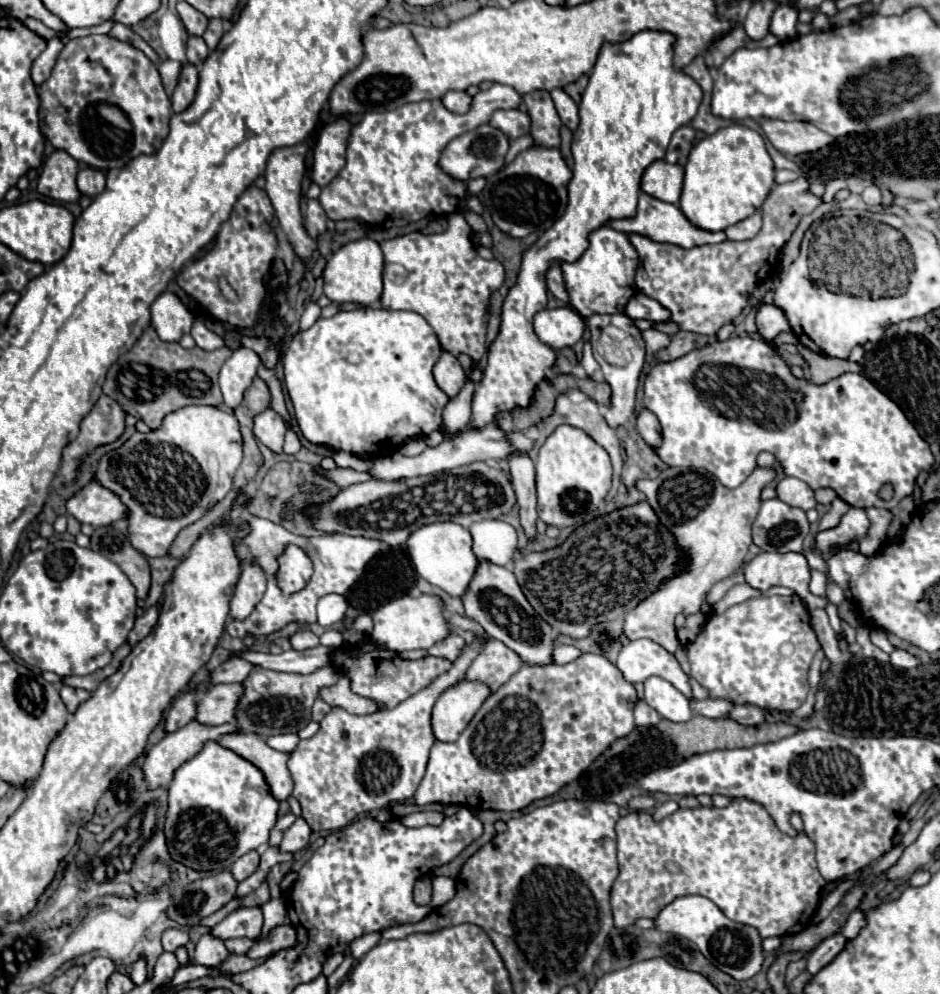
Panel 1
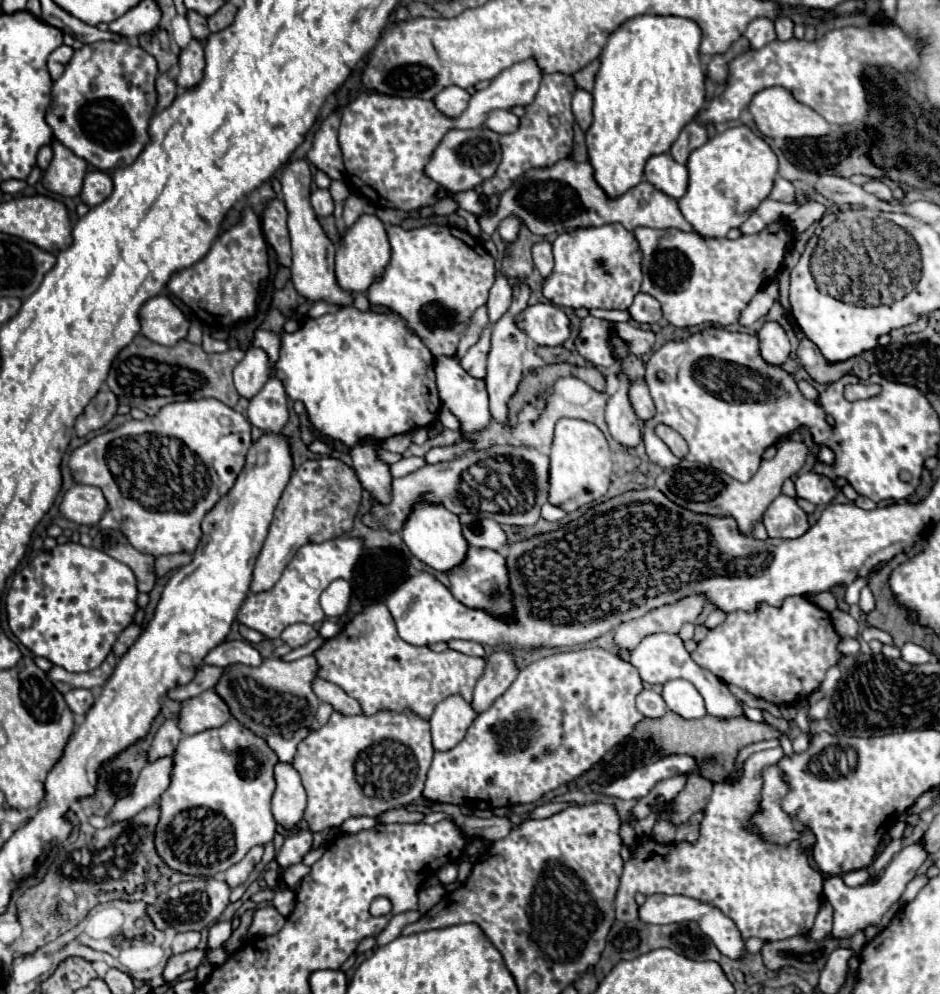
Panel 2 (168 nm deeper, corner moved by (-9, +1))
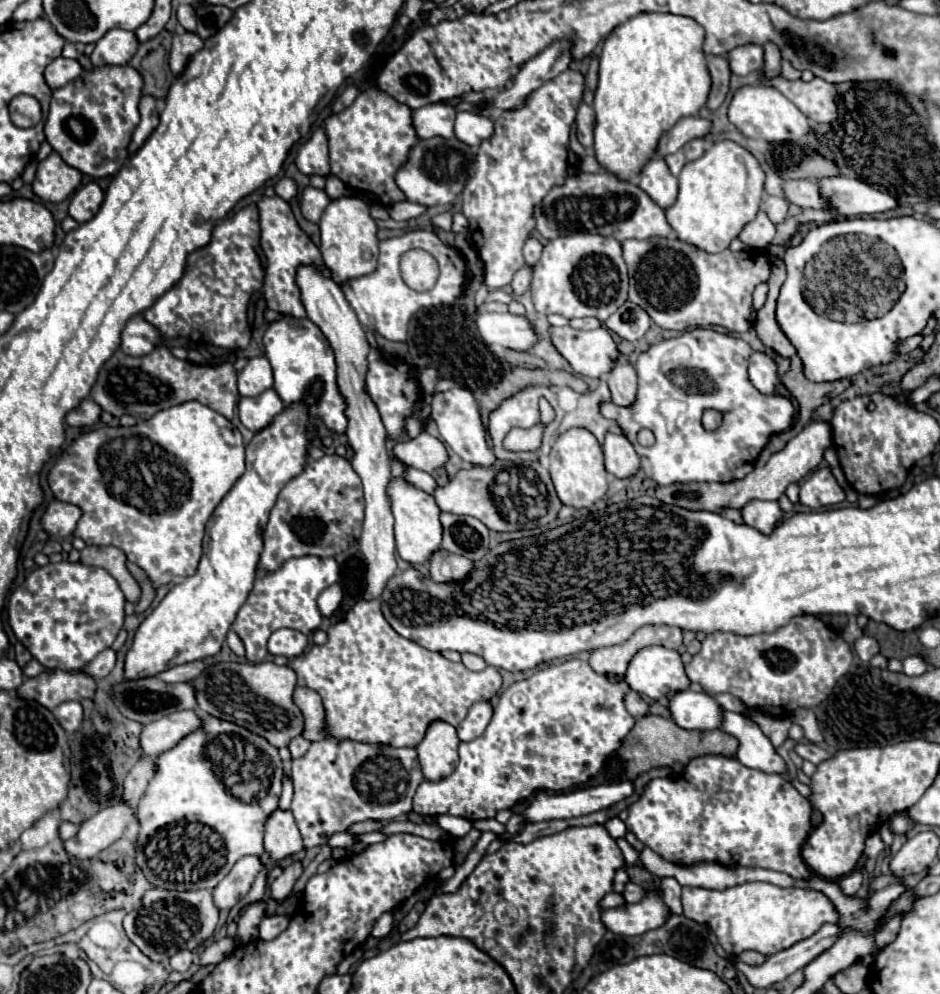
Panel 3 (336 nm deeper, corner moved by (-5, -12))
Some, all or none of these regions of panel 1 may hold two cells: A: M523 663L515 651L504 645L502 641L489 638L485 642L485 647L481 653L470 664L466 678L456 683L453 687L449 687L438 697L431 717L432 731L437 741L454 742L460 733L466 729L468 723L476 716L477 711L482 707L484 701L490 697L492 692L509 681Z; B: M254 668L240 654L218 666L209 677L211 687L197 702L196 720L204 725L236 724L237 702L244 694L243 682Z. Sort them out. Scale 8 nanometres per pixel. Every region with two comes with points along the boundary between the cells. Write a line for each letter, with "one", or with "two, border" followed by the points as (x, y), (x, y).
A: two, border (465, 679), (481, 680), (492, 691)
B: two, border (242, 683), (213, 683), (211, 685)

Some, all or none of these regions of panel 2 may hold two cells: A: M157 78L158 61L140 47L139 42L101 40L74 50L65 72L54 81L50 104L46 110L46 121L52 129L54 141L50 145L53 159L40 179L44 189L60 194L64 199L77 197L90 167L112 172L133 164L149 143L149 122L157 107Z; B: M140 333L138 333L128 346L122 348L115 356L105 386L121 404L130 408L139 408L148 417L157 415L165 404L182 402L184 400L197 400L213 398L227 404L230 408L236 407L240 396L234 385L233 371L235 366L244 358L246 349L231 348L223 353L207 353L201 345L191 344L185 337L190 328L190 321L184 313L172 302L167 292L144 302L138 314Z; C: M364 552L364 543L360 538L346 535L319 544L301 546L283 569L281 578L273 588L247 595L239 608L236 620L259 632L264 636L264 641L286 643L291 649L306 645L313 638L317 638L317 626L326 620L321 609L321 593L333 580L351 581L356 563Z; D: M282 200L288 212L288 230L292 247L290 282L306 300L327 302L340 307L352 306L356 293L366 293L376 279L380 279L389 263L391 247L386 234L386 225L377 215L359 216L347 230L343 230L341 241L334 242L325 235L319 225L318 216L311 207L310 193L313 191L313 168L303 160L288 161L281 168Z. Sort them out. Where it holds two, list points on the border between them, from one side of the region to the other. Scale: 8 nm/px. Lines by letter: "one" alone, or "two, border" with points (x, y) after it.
A: two, border (54, 139), (60, 141), (84, 159), (89, 167)
B: two, border (139, 333), (164, 346), (171, 346), (180, 339), (184, 339)
C: two, border (316, 626), (303, 622), (291, 623), (280, 632), (279, 640)
D: two, border (335, 242), (333, 263), (336, 281), (343, 288), (355, 293)

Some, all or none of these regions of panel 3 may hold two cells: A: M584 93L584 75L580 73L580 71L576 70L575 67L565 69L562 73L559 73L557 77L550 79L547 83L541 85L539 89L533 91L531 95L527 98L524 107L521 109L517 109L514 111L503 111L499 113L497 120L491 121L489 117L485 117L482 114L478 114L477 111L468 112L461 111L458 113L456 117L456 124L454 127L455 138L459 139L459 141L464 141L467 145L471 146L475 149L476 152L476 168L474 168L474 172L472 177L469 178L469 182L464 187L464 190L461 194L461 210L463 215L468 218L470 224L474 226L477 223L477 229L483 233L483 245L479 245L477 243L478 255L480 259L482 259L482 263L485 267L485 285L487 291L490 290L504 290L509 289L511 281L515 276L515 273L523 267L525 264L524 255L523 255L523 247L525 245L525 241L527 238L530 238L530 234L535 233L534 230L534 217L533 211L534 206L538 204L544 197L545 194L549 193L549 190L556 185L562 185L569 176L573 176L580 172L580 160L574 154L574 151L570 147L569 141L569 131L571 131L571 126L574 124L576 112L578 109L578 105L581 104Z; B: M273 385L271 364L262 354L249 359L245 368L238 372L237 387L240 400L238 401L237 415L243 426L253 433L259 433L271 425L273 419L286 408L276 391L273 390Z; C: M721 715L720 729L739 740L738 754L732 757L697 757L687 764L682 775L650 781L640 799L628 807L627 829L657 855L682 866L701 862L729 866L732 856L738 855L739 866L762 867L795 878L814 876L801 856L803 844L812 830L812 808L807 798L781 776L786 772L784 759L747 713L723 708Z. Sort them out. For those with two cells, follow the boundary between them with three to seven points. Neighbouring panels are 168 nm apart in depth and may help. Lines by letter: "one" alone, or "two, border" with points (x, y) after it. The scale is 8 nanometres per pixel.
A: two, border (494, 121), (492, 135), (486, 138), (476, 149)
B: two, border (272, 388), (267, 388), (255, 396), (242, 396), (240, 398)
C: two, border (736, 756), (746, 766), (780, 774)

